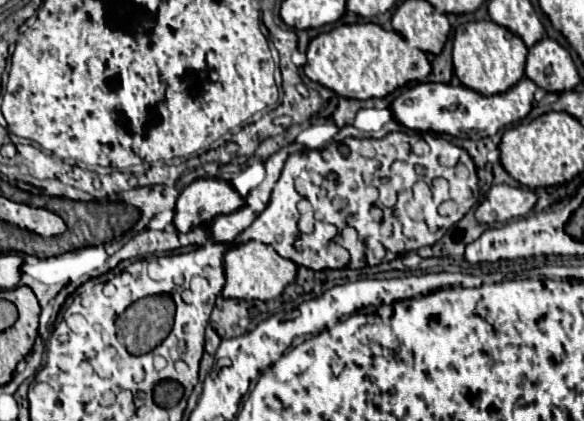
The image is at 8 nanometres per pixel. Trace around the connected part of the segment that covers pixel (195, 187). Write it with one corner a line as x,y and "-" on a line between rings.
196,179
192,181
176,201
174,225
186,233
202,223
212,221
216,215
234,213
244,207
246,199
232,189
224,179

